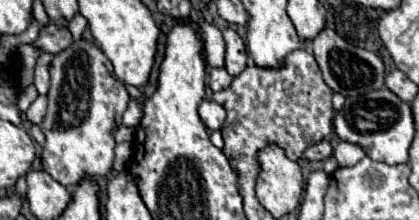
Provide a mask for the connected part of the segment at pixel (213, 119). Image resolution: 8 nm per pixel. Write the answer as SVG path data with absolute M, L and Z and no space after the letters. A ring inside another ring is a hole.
M202 100L198 112L200 112L202 122L204 122L210 130L220 130L220 126L222 126L222 122L224 122L224 118L226 118L224 108L222 108L220 104L216 104L214 100Z

